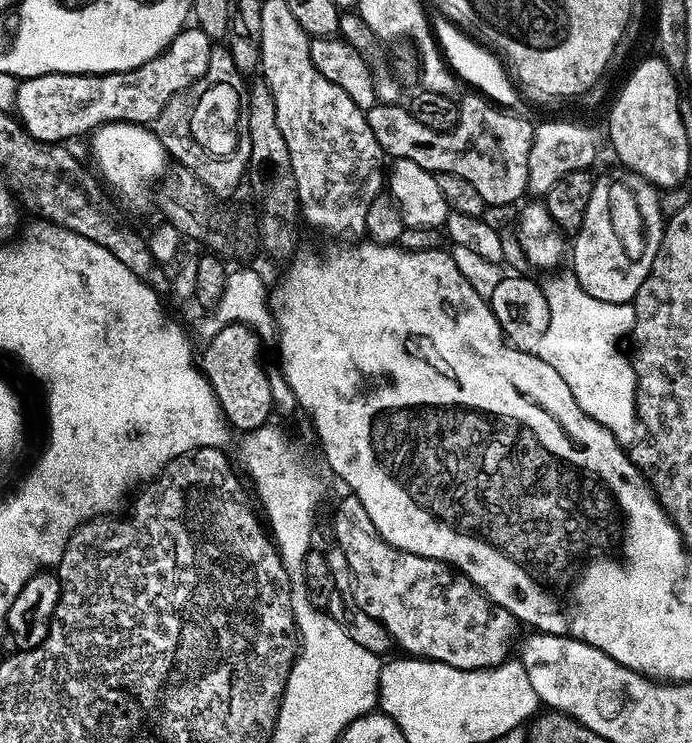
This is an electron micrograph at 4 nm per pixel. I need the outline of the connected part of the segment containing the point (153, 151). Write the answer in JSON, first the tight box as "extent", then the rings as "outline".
{"extent":[91,124,170,208],"outline":[[[103,124],[91,133],[92,160],[96,163],[96,172],[109,184],[132,208],[144,208],[154,196],[154,185],[163,177],[170,164],[170,157],[164,151],[162,142],[151,127],[142,124]]]}

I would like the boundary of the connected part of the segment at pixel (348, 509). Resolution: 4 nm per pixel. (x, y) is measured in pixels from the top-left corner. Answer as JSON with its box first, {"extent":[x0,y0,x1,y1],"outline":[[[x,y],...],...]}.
{"extent":[332,494,518,671],"outline":[[[344,494],[337,502],[332,512],[332,532],[336,535],[335,547],[342,550],[349,563],[353,598],[370,618],[378,620],[388,631],[391,643],[396,648],[400,647],[401,653],[409,657],[436,660],[464,671],[493,668],[509,659],[508,647],[512,644],[512,635],[518,629],[516,617],[511,616],[502,606],[487,600],[483,592],[451,564],[422,558],[418,554],[390,546],[381,538],[378,530],[374,530],[374,522],[370,522],[370,514],[366,514],[362,502],[358,502],[358,498],[351,494]]]}

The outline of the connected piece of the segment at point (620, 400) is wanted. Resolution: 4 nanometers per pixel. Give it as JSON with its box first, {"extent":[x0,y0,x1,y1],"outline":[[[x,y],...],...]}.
{"extent":[535,271,638,446],"outline":[[[571,271],[549,276],[552,277],[543,281],[542,287],[550,318],[535,355],[546,368],[558,370],[560,382],[574,394],[577,408],[582,409],[593,424],[599,424],[622,446],[631,446],[638,439],[636,375],[629,353],[620,343],[623,340],[625,343],[634,326],[634,306],[602,302],[602,298],[586,294]]]}

